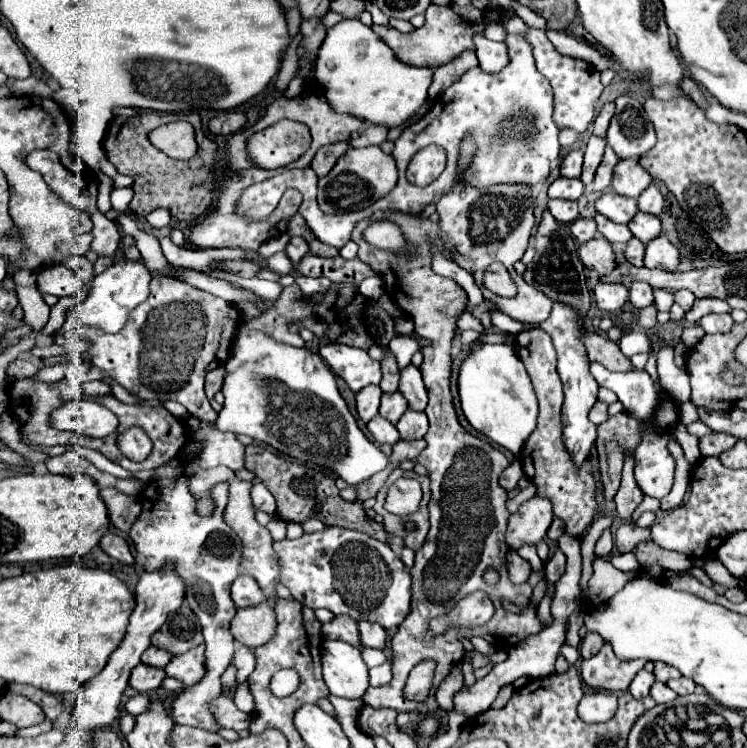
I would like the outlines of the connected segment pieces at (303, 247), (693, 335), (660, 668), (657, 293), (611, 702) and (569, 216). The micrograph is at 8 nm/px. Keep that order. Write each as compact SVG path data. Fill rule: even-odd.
M291 238L285 252L287 252L287 256L291 258L293 264L299 264L301 258L309 252L309 246L307 246L307 242L303 238Z
M685 328L683 334L681 334L681 342L691 348L691 346L695 346L703 338L703 334L705 332L701 328Z
M657 662L657 664L655 664L653 674L655 674L655 680L657 680L657 682L667 682L667 680L671 680L671 678L679 678L679 676L681 676L681 672L679 672L677 668L671 668L671 666L663 664L663 662Z
M655 288L653 290L653 296L655 296L655 304L657 304L659 310L669 310L669 306L673 304L673 294L669 290Z
M607 690L590 691L585 693L583 700L579 702L579 718L587 724L601 724L605 720L611 720L617 710L618 697Z
M549 200L549 212L557 222L563 224L571 224L579 216L575 200Z

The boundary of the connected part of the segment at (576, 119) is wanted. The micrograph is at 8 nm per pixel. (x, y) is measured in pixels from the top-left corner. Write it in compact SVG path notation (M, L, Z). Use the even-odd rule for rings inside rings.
M517 14L502 20L501 25L508 34L523 34L533 46L537 70L551 82L553 92L555 92L555 112L553 112L555 124L559 128L573 128L577 132L585 132L595 118L595 102L603 92L603 84L599 82L599 72L595 70L595 66L585 60L575 60L571 56L559 54L555 46L547 40L543 30L529 28Z

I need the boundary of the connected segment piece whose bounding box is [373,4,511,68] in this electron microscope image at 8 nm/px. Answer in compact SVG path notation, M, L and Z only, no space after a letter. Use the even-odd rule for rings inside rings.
M431 4L425 12L425 24L411 34L401 34L399 30L387 26L373 26L377 36L395 52L397 60L411 64L411 66L429 66L429 68L439 68L441 64L447 64L453 60L457 54L461 54L467 48L473 48L473 34L483 32L485 20L489 22L499 22L503 16L511 16L509 12L497 12L497 10L477 10L477 8L459 8L457 4L449 6L437 6Z

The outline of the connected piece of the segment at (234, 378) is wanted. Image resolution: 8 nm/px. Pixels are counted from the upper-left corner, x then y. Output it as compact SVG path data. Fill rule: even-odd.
M243 322L229 350L229 360L225 362L221 392L225 404L213 422L213 428L221 432L251 436L279 454L335 474L349 486L369 480L391 464L389 456L385 456L359 428L337 390L329 366L309 348L277 342L265 332L249 330Z

